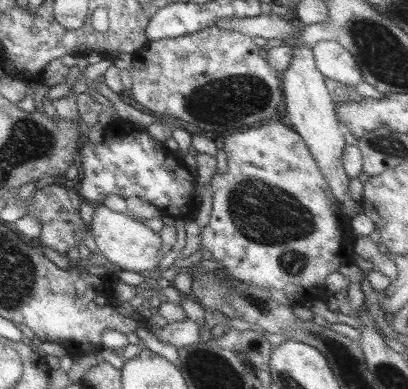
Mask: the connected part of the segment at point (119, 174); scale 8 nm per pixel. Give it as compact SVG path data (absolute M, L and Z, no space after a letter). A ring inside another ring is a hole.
M111 120L103 128L102 143L93 144L86 140L81 147L80 159L77 164L82 172L82 180L79 182L79 195L90 204L101 204L106 195L120 195L120 197L136 197L155 205L168 215L186 213L191 208L188 196L189 177L185 171L178 171L175 163L175 152L168 150L160 141L154 142L153 137L144 127L126 120Z

